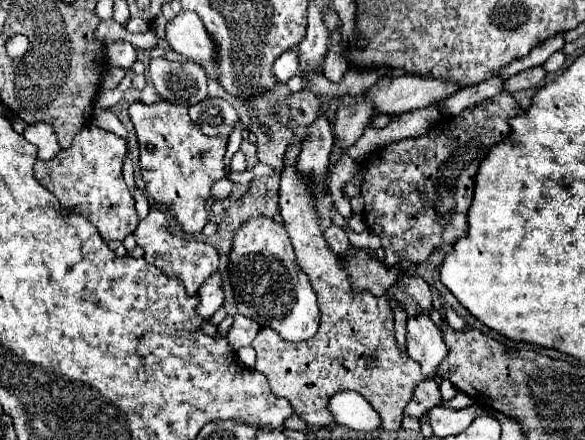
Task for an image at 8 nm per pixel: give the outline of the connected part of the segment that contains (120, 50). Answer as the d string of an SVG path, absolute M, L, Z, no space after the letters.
M116 39L104 45L104 55L108 65L118 67L122 71L130 71L132 65L136 63L136 49L124 41L124 39Z

